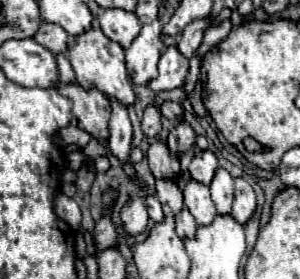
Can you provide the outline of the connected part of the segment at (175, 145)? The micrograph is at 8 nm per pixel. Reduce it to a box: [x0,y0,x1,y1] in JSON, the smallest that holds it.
[167,120,197,156]

